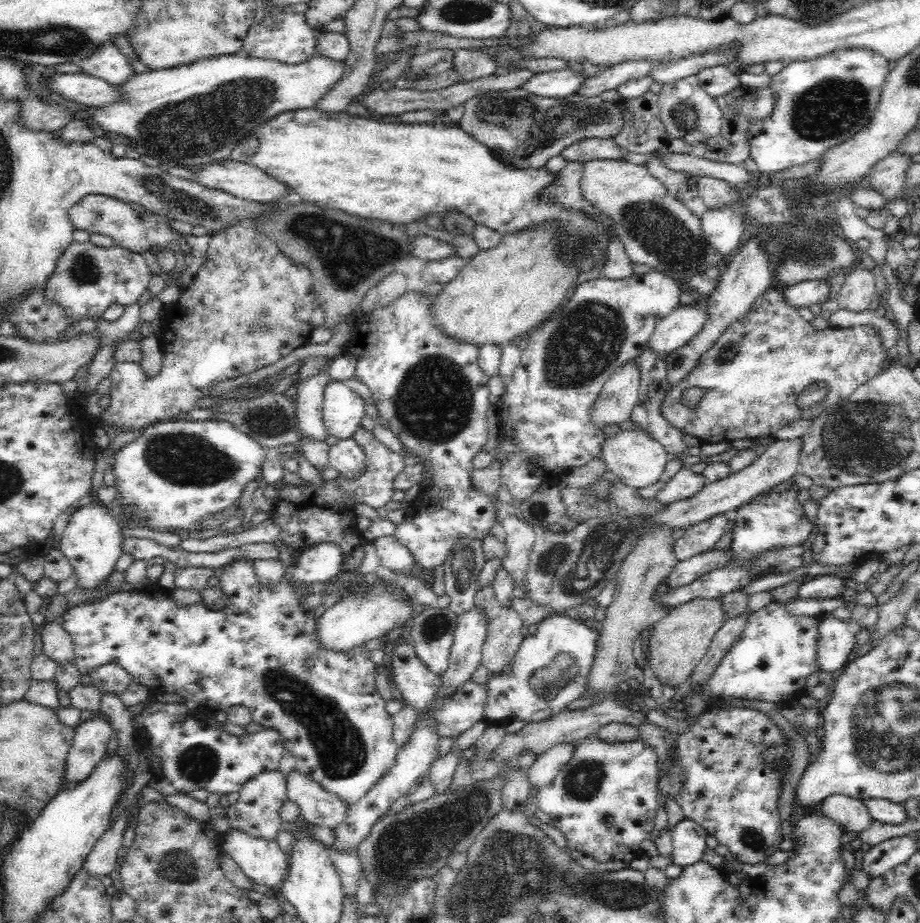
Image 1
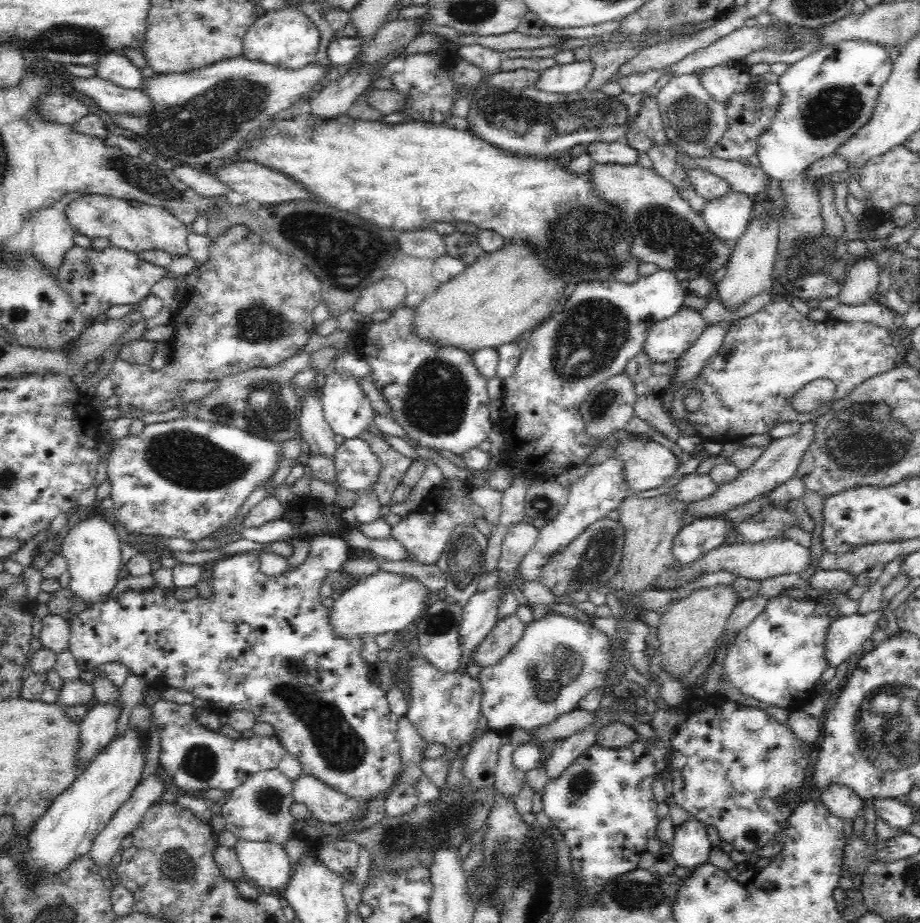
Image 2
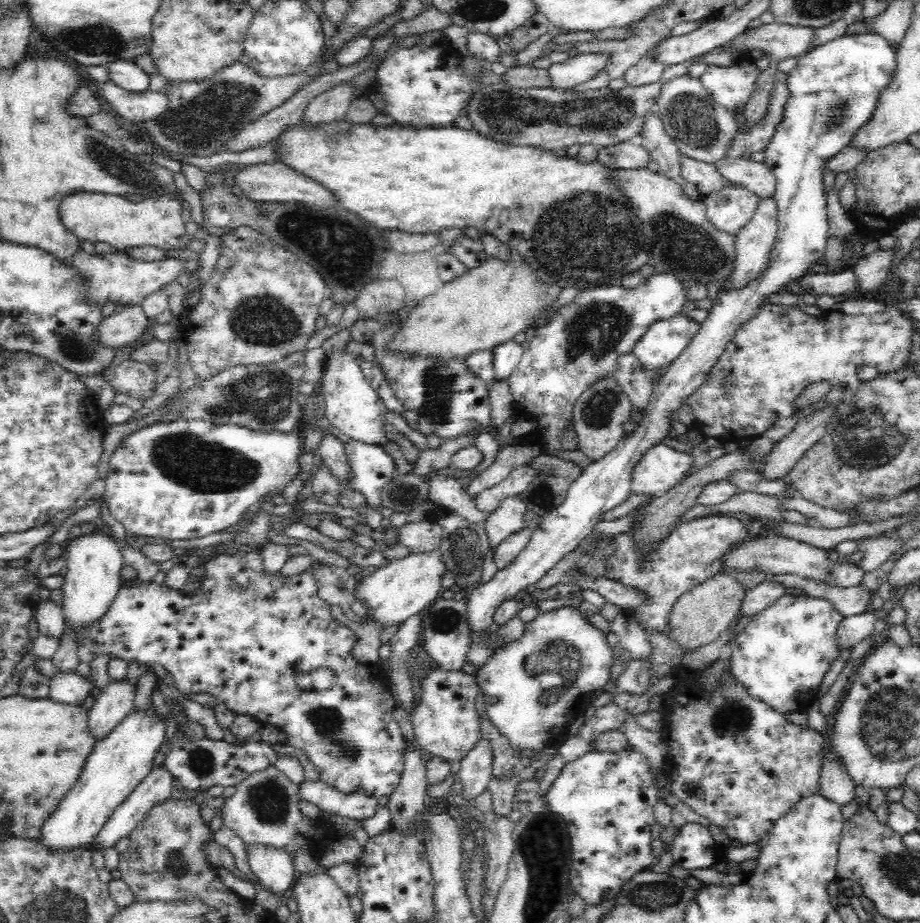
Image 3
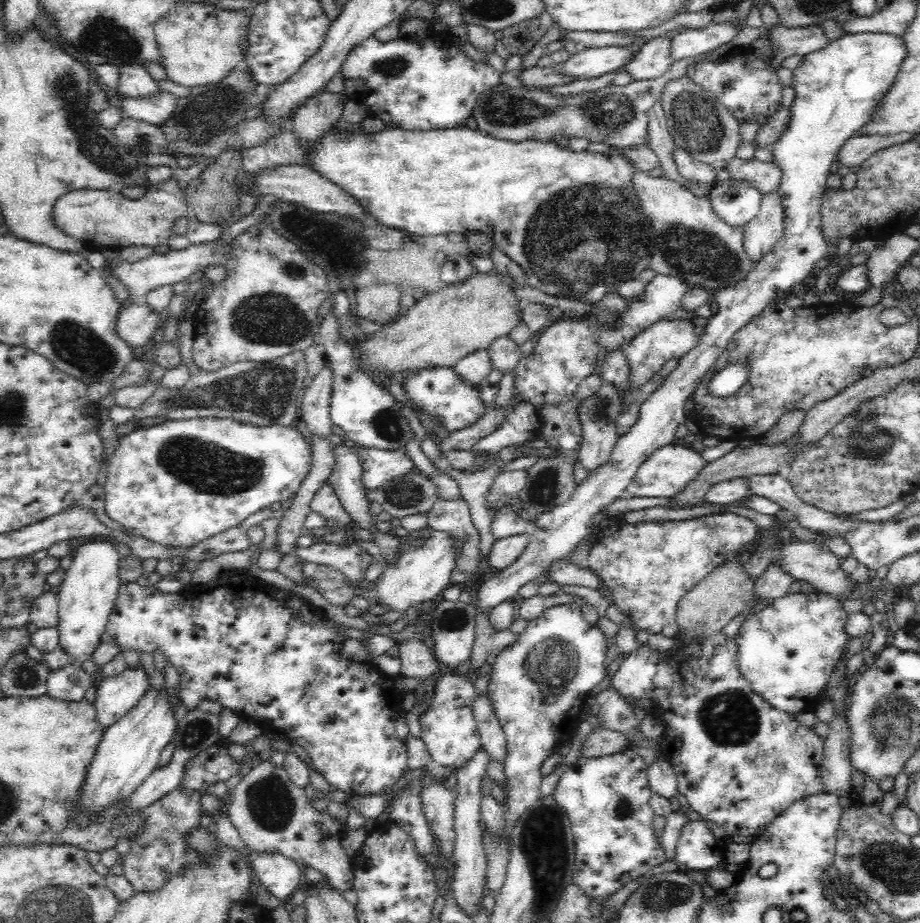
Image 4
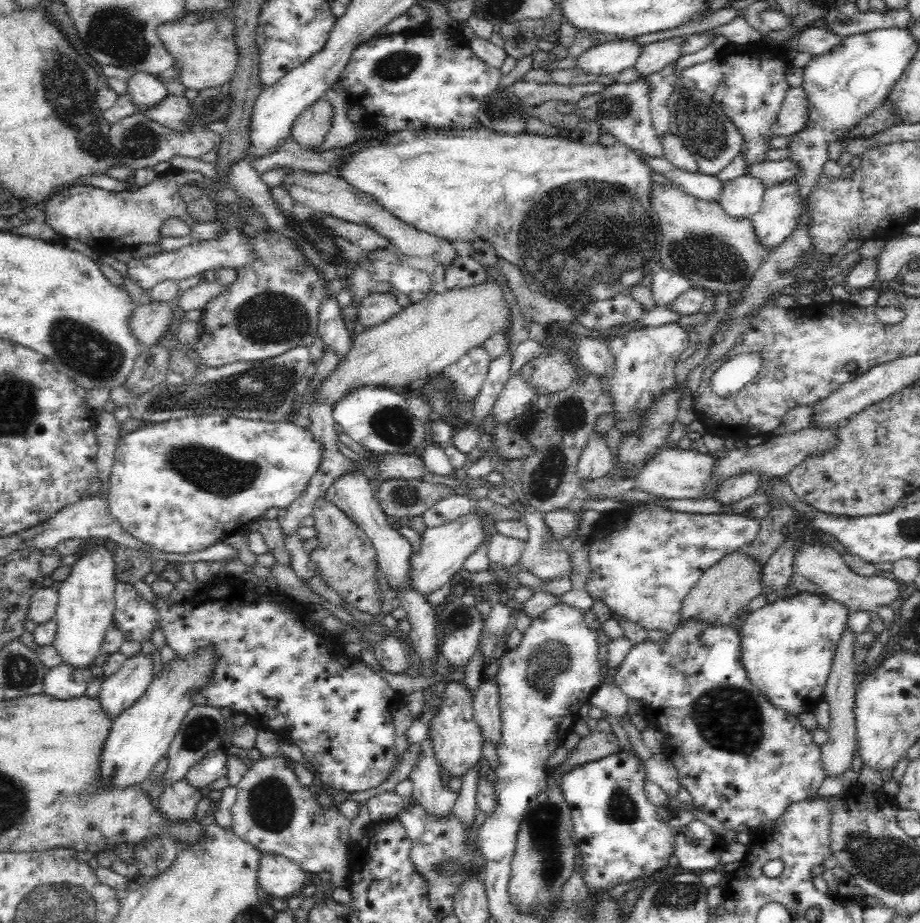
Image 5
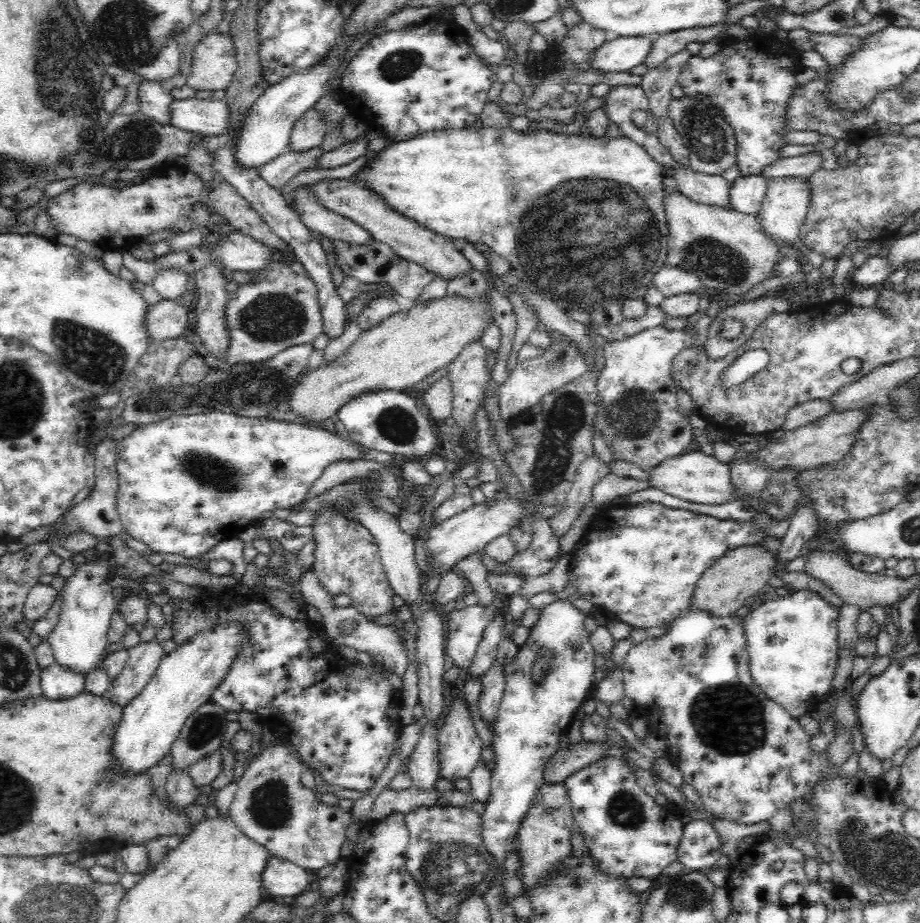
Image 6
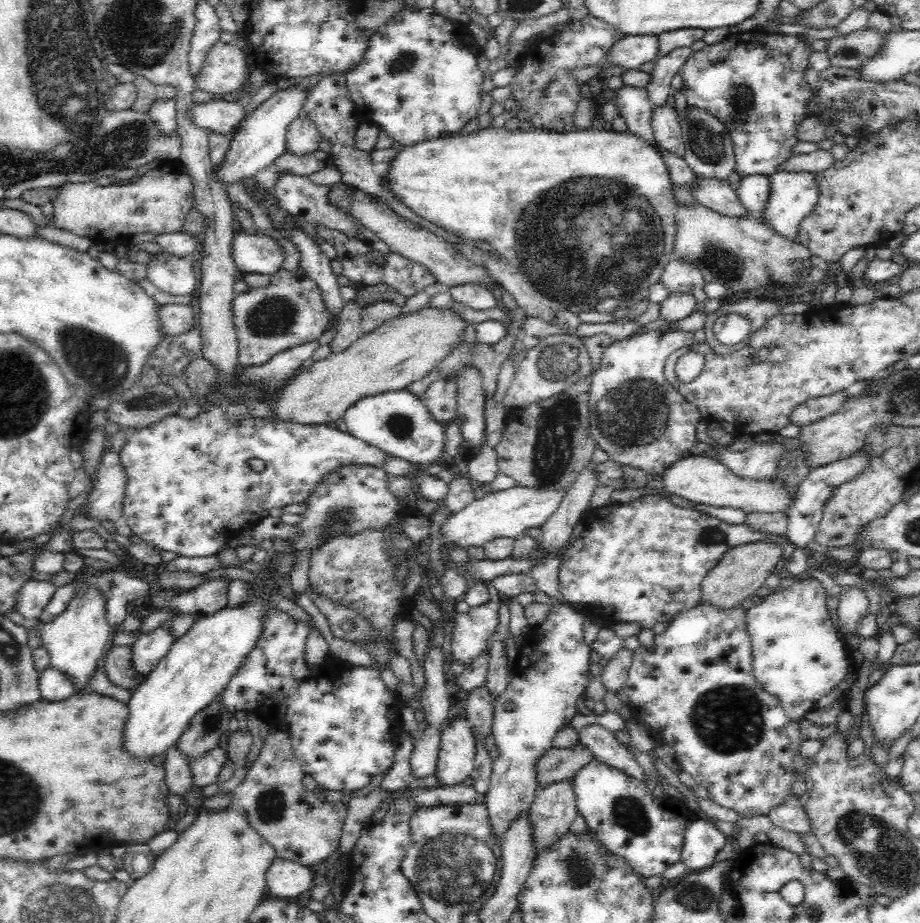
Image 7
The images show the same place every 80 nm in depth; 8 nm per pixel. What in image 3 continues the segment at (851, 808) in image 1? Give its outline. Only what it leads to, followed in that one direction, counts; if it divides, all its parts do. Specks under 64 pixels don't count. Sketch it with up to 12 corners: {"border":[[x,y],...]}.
{"border":[[826,751],[818,794],[840,809],[854,800],[854,781]]}

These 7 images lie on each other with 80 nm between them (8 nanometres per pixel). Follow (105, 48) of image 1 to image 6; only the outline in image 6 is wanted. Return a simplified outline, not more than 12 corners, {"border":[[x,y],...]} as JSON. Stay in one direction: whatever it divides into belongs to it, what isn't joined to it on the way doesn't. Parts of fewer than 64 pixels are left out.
{"border":[[144,78],[139,112],[167,125],[173,96]]}

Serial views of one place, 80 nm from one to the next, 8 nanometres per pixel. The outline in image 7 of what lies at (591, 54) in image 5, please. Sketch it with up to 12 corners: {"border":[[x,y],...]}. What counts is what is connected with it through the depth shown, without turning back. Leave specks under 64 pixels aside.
{"border":[[657,35],[624,36],[604,60],[636,70],[654,62]]}

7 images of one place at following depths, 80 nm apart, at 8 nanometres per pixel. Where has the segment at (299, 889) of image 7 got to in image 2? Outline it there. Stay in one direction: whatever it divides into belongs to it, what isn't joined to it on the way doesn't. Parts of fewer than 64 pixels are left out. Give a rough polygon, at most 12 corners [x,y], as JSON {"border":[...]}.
{"border":[[236,838],[244,875],[282,889],[293,865],[283,845]]}

